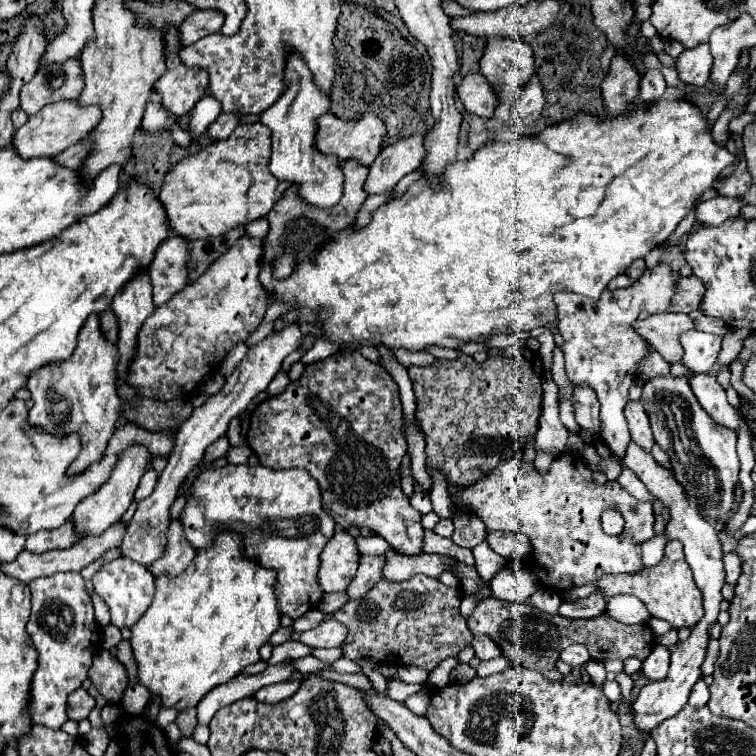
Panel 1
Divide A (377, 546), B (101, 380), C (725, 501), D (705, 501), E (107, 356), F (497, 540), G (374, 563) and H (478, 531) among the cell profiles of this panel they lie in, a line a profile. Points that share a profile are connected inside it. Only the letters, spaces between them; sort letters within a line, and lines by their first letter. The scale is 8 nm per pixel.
A
B E
C D
F
G
H

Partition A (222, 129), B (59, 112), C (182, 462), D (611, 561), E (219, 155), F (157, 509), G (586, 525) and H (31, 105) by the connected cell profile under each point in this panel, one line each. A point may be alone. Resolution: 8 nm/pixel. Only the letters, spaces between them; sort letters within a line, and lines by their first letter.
A
B
C F
D G
E
H

